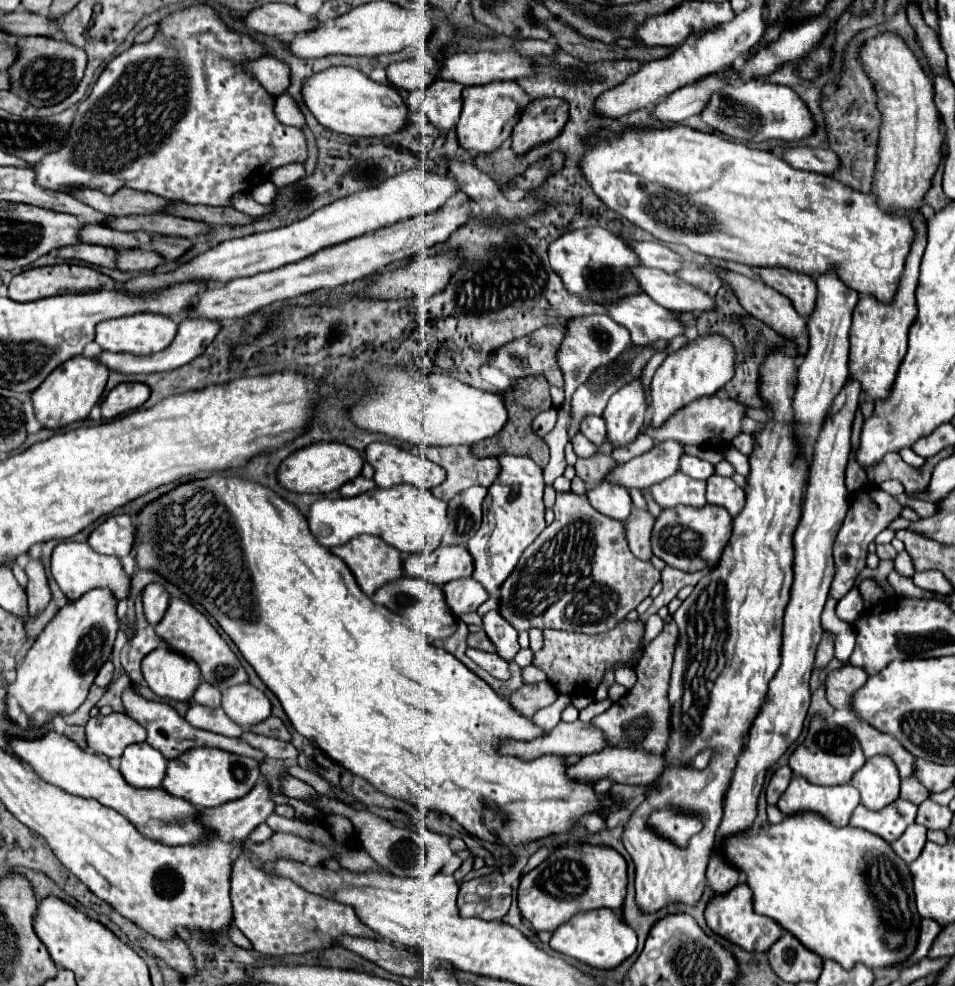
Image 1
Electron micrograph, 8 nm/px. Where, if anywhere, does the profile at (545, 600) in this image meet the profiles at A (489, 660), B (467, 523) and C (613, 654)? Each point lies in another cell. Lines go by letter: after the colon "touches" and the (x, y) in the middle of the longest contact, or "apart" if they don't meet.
A: apart
B: apart
C: touches (584, 632)

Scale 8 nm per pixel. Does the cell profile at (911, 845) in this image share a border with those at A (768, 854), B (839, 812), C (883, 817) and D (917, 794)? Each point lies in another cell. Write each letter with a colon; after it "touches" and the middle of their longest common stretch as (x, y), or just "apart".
A: touches (898, 855)
B: apart
C: touches (902, 833)
D: apart

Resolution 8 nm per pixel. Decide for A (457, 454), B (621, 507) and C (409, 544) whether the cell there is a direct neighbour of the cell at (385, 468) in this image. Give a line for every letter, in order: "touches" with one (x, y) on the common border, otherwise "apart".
A: touches (437, 465)
B: apart
C: touches (420, 488)

